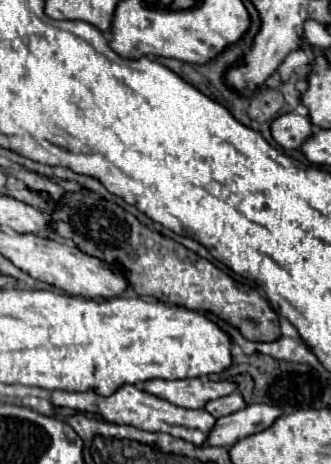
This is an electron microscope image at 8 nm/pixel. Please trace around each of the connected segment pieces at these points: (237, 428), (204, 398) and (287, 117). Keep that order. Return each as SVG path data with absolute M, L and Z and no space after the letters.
M264 404L246 406L244 410L238 410L228 416L218 418L212 428L212 434L208 434L208 442L204 442L202 446L228 448L236 440L268 428L280 414L282 412L274 406L264 406Z
M184 378L184 380L146 380L142 386L144 392L168 400L174 406L182 408L204 408L208 400L222 398L226 394L236 392L236 384L230 382L216 382L202 378Z
M280 114L270 124L272 138L286 150L300 148L302 142L312 134L312 124L306 116L298 114Z

